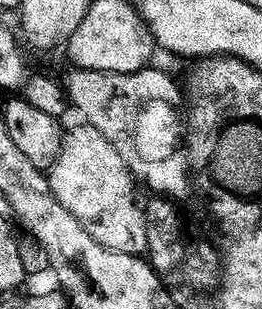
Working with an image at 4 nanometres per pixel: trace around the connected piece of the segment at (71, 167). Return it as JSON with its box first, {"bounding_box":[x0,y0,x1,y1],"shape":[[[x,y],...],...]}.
{"bounding_box":[48,125,151,255],"shape":[[[89,125],[74,127],[62,136],[62,148],[56,165],[48,172],[50,188],[56,193],[56,201],[88,229],[88,233],[104,249],[124,253],[125,255],[147,254],[151,232],[146,223],[143,204],[138,204],[138,195],[134,192],[136,180],[124,157],[100,133],[100,129]]]}

